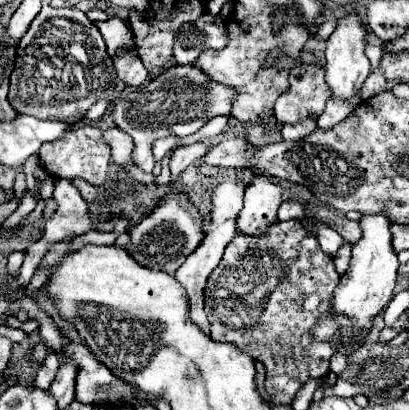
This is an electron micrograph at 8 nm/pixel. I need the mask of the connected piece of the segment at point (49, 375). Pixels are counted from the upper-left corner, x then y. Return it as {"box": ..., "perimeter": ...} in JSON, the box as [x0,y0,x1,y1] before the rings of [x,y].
{"box":[33,354,59,388],"perimeter":[[[47,354],[45,362],[41,364],[41,368],[37,370],[37,374],[35,374],[35,378],[33,378],[33,386],[35,386],[35,388],[49,388],[51,382],[53,382],[53,378],[55,378],[57,368],[59,368],[57,356],[55,356],[55,354]]]}

